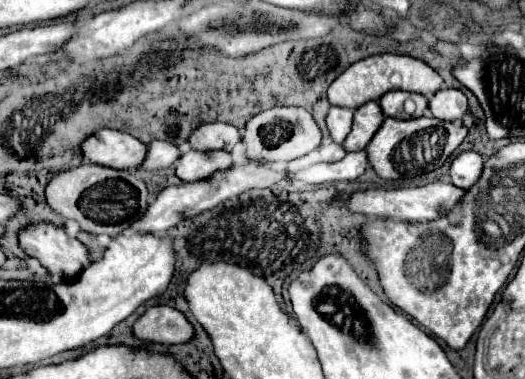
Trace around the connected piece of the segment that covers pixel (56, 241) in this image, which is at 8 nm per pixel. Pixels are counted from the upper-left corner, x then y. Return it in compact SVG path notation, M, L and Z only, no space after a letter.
M38 223L20 231L20 245L62 281L76 279L92 263L88 247L52 223Z

